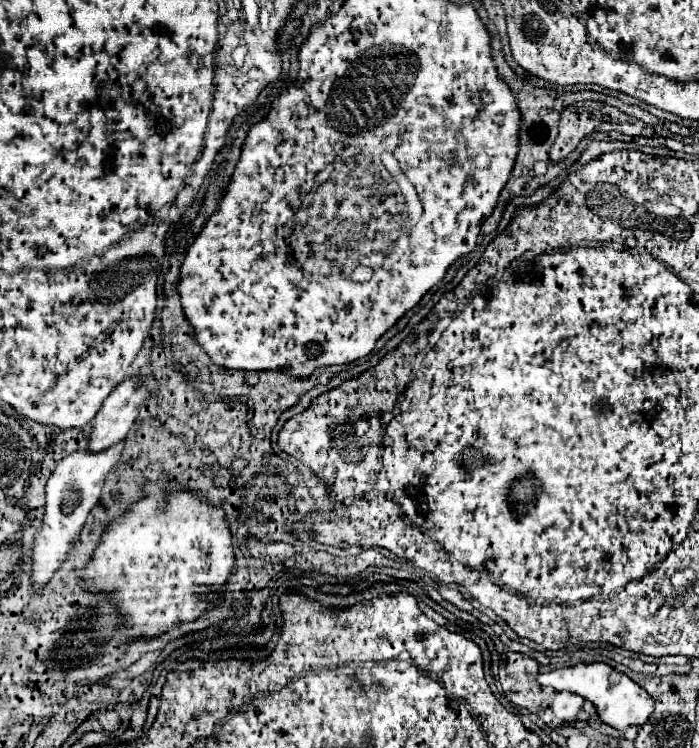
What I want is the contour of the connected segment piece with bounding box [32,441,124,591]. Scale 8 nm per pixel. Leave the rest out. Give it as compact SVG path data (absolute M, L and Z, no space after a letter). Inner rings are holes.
M120 441L116 447L108 447L108 451L88 451L88 445L82 445L56 465L56 469L46 485L44 525L36 533L36 541L34 541L32 583L34 583L36 591L42 589L44 583L50 581L50 577L54 575L54 571L60 567L66 553L70 551L72 543L78 539L78 533L84 527L90 509L100 499L100 491L102 491L108 471L120 459L122 447L124 447L124 441Z

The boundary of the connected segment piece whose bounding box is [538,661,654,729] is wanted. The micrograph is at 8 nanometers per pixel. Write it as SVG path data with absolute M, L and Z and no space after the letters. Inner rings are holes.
M602 661L582 663L582 665L574 665L574 667L540 673L538 683L542 687L552 687L556 691L570 691L570 693L576 693L576 695L588 699L598 709L600 719L614 729L626 729L630 725L644 725L654 713L654 699L648 695L648 691L644 691L628 675L618 673L616 669L612 669L610 665L606 665Z

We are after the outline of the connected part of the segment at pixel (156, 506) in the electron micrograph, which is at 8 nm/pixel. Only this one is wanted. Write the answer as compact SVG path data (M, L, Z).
M160 485L144 489L146 499L108 525L92 561L80 573L80 585L86 591L112 593L110 601L130 617L136 637L150 639L170 631L176 623L194 621L210 607L208 601L216 601L216 597L202 599L196 587L210 585L210 591L222 591L222 583L234 571L234 553L222 509L186 491L164 501Z

